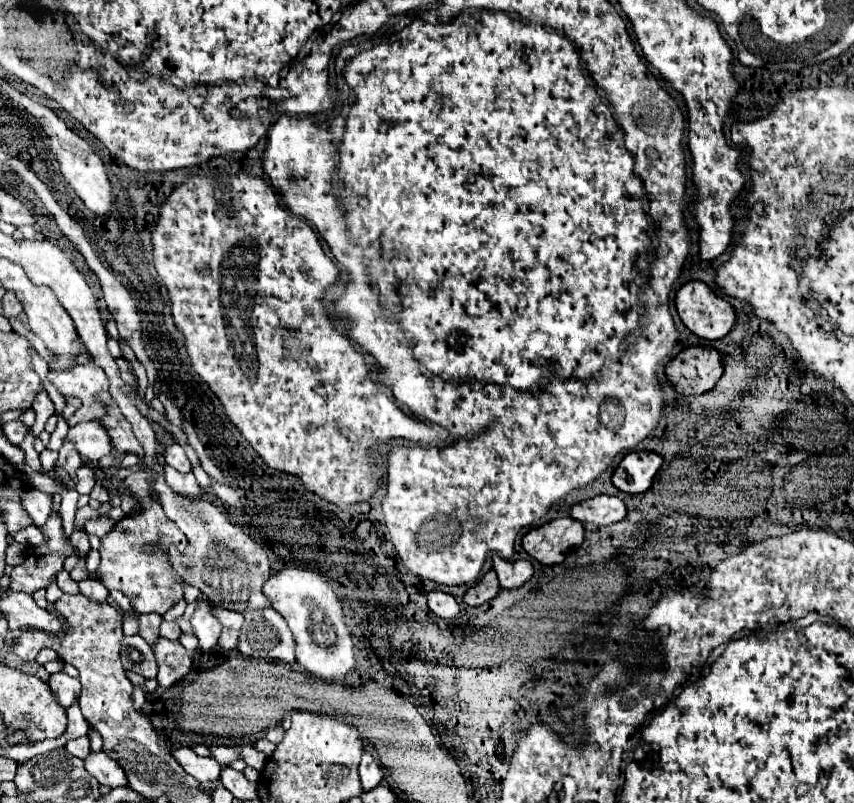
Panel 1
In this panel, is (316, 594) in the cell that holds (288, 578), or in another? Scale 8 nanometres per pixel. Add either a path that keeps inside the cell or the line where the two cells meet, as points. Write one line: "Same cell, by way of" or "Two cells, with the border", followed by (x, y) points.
Same cell, by way of (301, 586)

